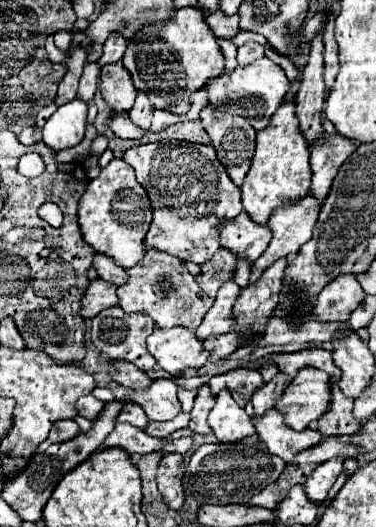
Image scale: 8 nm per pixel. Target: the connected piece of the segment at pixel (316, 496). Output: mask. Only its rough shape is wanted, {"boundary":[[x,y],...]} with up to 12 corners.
{"boundary":[[329,459],[305,479],[305,493],[323,503],[343,469],[343,459]]}

